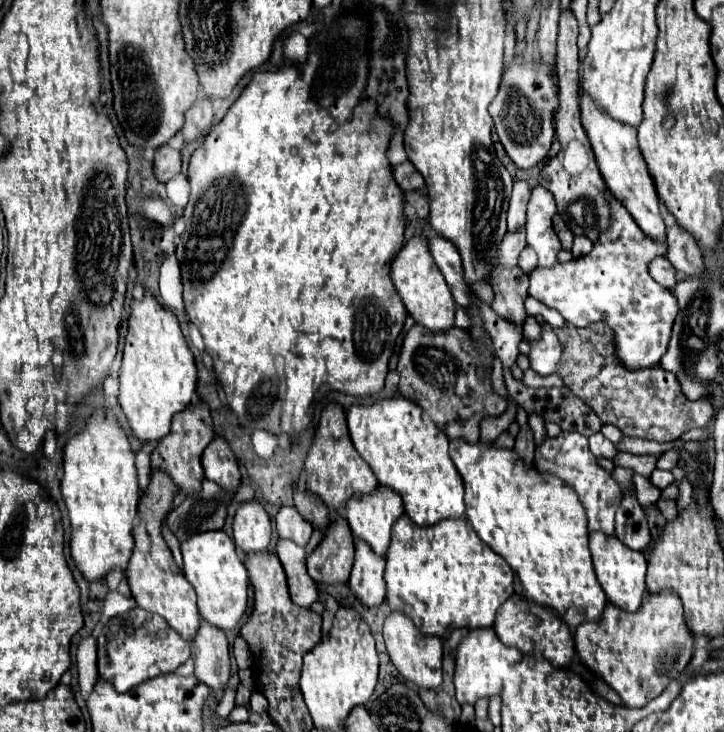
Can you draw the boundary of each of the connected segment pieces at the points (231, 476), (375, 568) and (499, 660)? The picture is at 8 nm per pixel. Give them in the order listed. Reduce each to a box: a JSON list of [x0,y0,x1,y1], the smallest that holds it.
[[202,437,240,491],[348,539,386,609],[454,627,520,705]]

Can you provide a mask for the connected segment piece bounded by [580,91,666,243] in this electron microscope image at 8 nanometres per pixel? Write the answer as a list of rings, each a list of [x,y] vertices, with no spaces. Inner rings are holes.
[[[580,91],[580,111],[582,111],[584,129],[588,133],[588,139],[592,143],[592,149],[594,149],[594,155],[596,155],[596,161],[598,161],[598,167],[602,171],[602,177],[604,177],[608,189],[628,209],[628,213],[636,221],[636,225],[642,227],[644,235],[652,237],[656,243],[666,241],[666,225],[664,225],[664,219],[662,219],[662,213],[660,213],[658,195],[656,195],[652,177],[646,171],[644,157],[642,157],[640,149],[638,149],[636,129],[634,127],[628,127],[628,125],[624,125],[620,121],[610,119],[582,91]]]

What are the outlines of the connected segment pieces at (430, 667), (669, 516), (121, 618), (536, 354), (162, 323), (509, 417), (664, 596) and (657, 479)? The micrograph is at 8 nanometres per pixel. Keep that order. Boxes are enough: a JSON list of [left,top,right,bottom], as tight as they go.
[[384,613,442,689],[656,496,677,521],[98,609,190,693],[528,323,562,375],[118,295,196,445],[480,401,518,443],[574,591,694,709],[650,468,675,490]]

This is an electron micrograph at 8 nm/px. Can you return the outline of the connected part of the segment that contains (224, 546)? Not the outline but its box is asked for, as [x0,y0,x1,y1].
[182,531,248,631]

